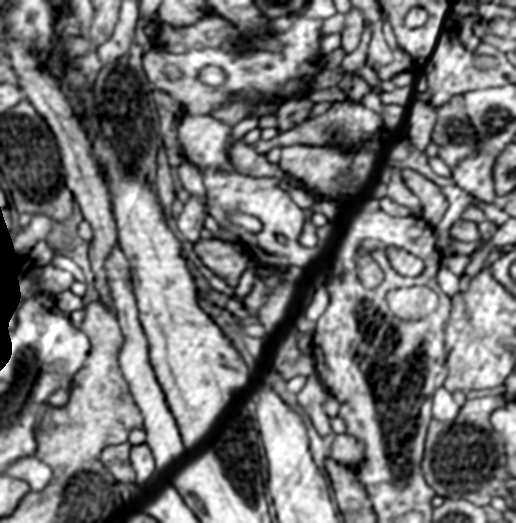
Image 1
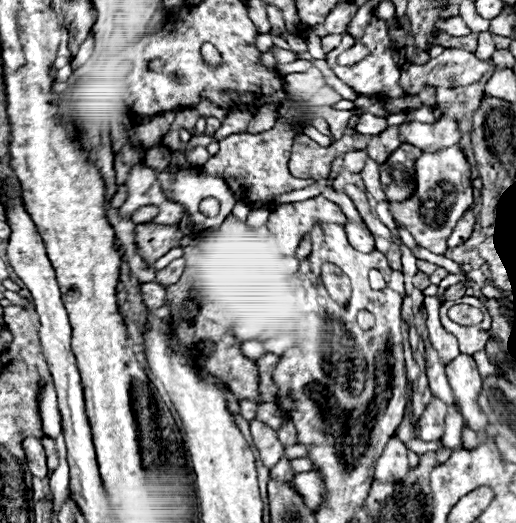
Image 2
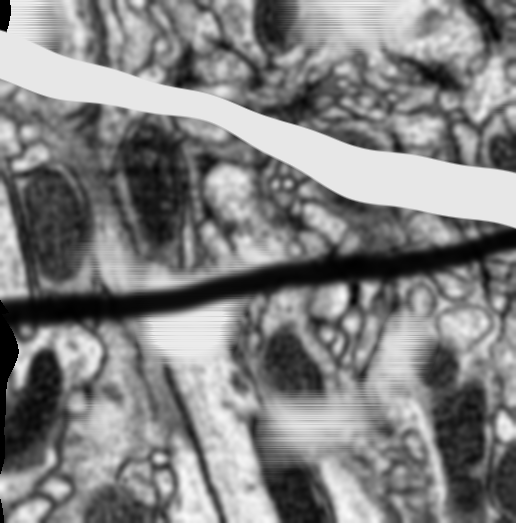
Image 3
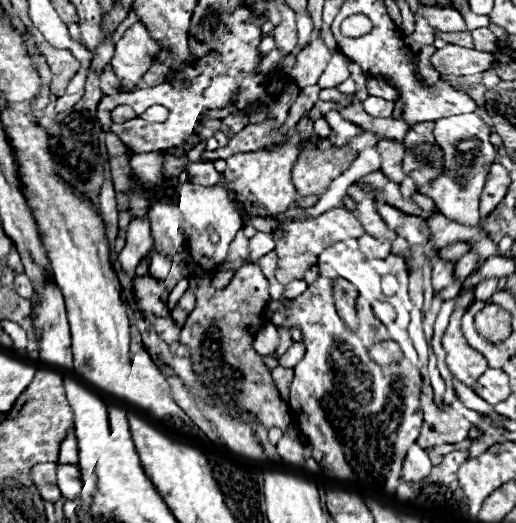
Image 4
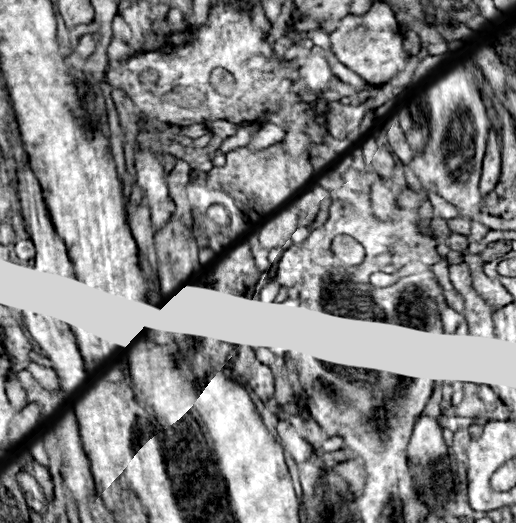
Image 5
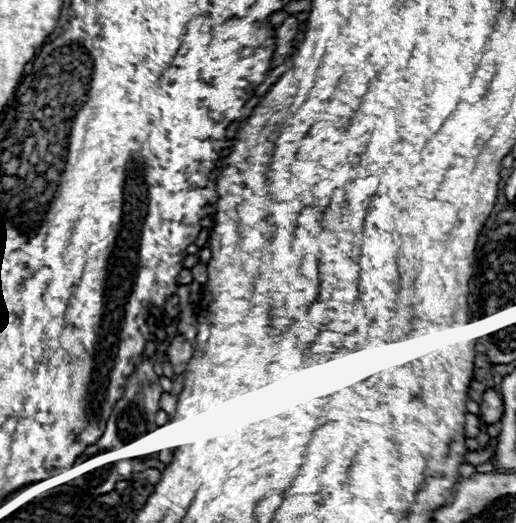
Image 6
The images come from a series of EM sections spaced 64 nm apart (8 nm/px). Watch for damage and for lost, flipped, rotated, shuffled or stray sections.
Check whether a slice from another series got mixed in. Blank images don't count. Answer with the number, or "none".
6

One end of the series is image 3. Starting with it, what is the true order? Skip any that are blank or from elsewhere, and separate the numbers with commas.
3, 1, 4, 2, 5

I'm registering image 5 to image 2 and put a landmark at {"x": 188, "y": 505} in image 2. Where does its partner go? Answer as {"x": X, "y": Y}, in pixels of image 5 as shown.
{"x": 223, "y": 513}

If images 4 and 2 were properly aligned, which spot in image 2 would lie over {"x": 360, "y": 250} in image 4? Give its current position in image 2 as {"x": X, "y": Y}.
{"x": 347, "y": 242}

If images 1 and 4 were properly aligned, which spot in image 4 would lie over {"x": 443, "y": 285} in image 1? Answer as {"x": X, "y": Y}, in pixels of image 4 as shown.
{"x": 412, "y": 338}

